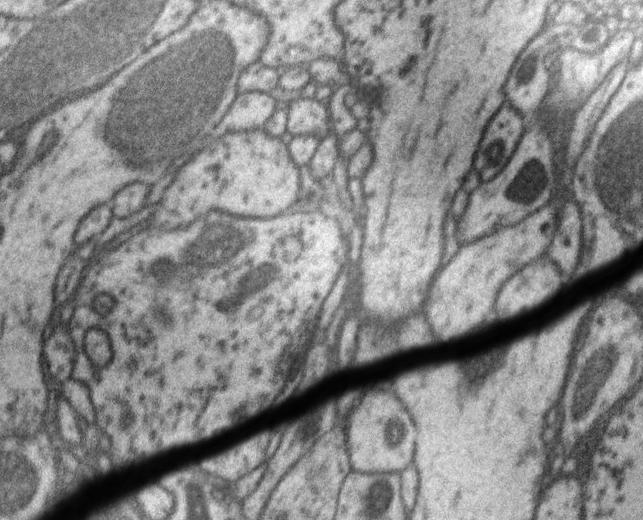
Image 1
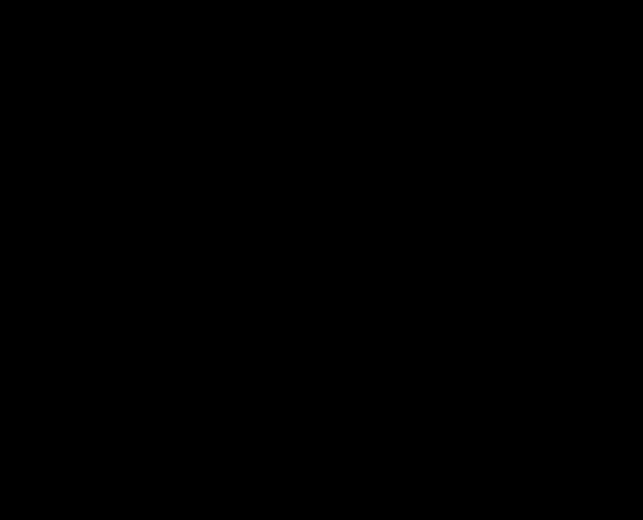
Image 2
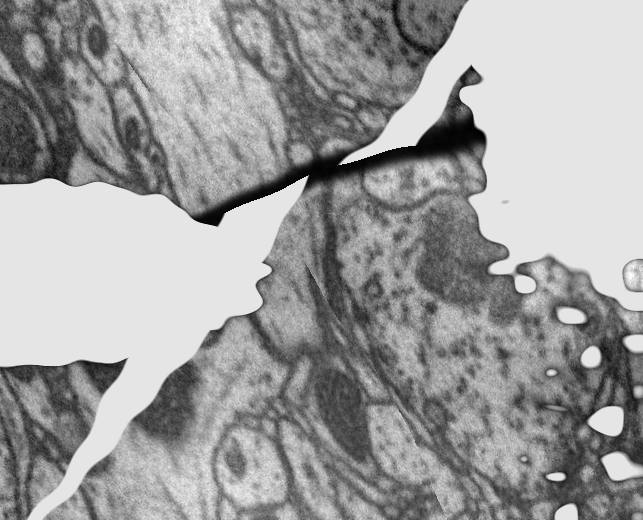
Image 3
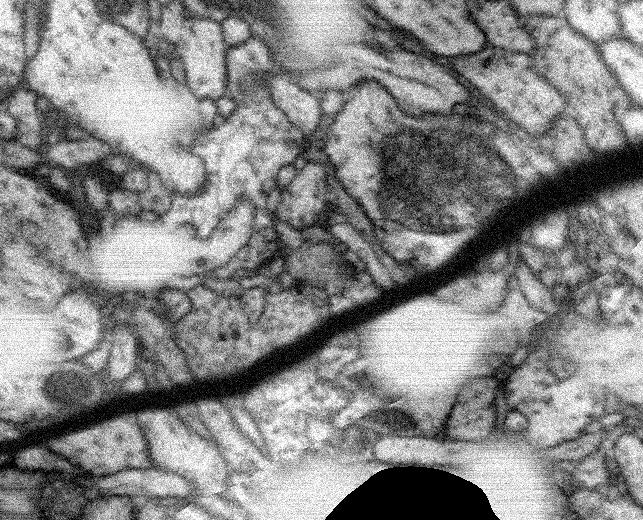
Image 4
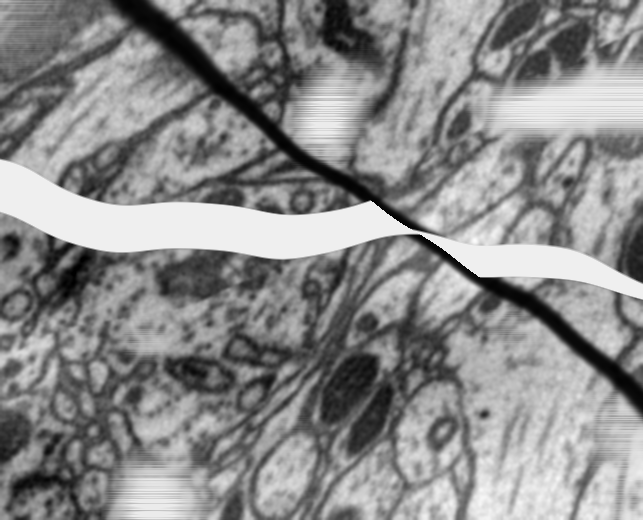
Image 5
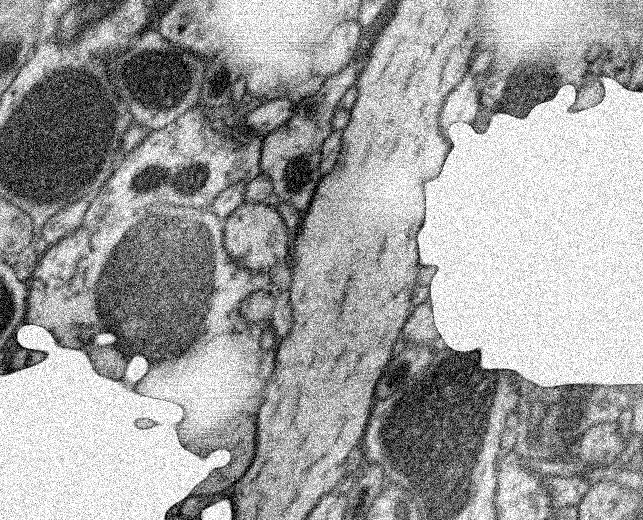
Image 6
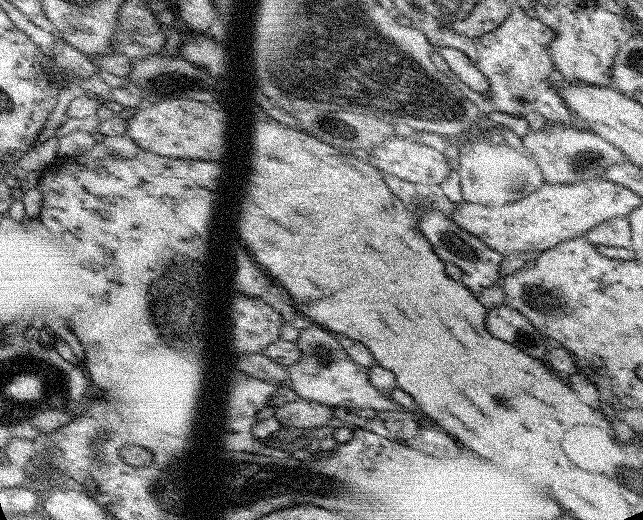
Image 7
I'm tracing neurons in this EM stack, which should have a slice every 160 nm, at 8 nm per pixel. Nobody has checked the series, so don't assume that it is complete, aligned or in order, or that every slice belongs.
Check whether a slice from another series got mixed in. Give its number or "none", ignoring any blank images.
4

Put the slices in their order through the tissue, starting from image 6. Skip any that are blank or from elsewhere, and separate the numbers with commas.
6, 7, 3, 1, 5

